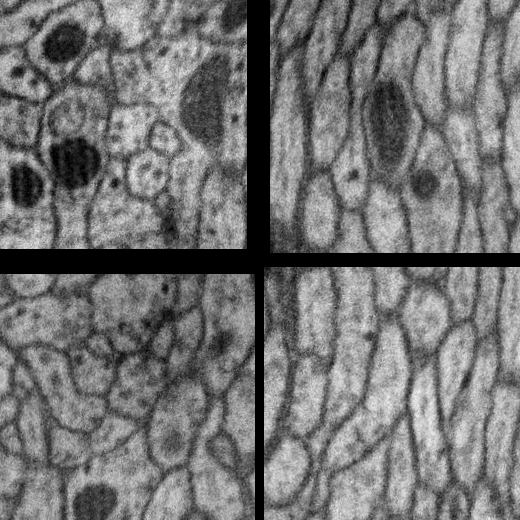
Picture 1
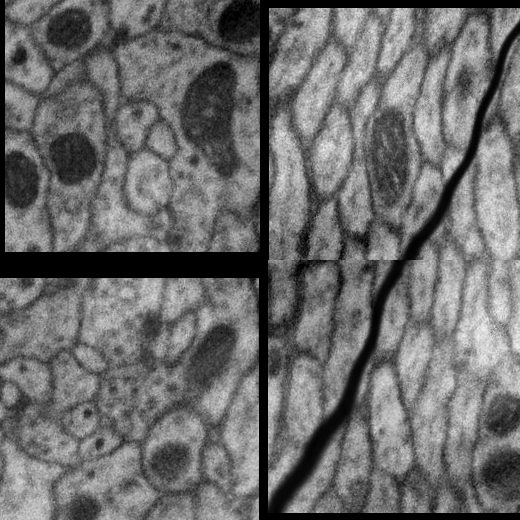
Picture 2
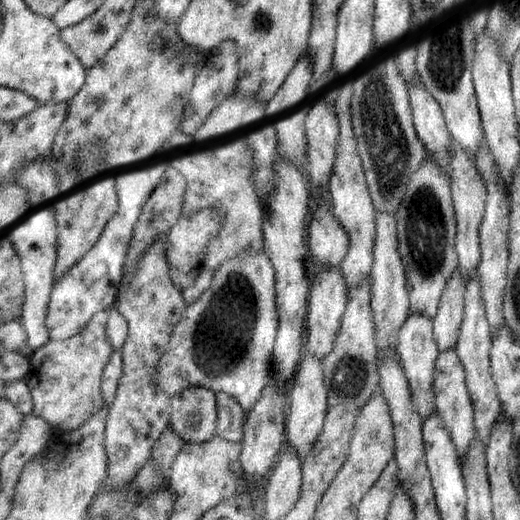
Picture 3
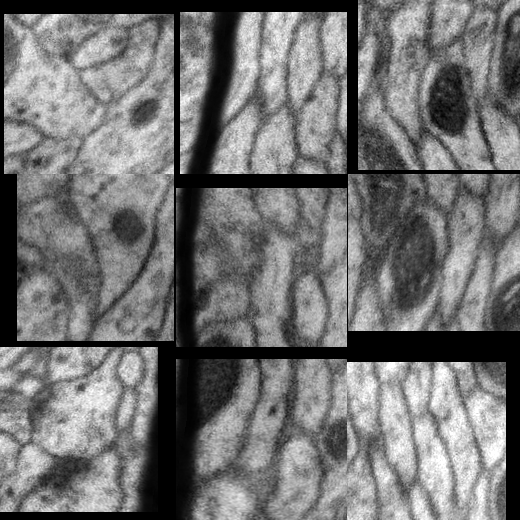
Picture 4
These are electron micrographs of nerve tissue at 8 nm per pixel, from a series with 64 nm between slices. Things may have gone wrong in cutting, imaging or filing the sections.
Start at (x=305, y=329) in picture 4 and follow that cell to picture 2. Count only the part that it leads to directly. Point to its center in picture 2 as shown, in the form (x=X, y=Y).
(x=326, y=250)

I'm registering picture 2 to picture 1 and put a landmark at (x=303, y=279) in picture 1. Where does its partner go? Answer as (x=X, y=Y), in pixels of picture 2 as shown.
(x=308, y=265)

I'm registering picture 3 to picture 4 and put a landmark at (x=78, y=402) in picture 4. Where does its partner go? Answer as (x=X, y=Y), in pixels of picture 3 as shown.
(x=70, y=367)

